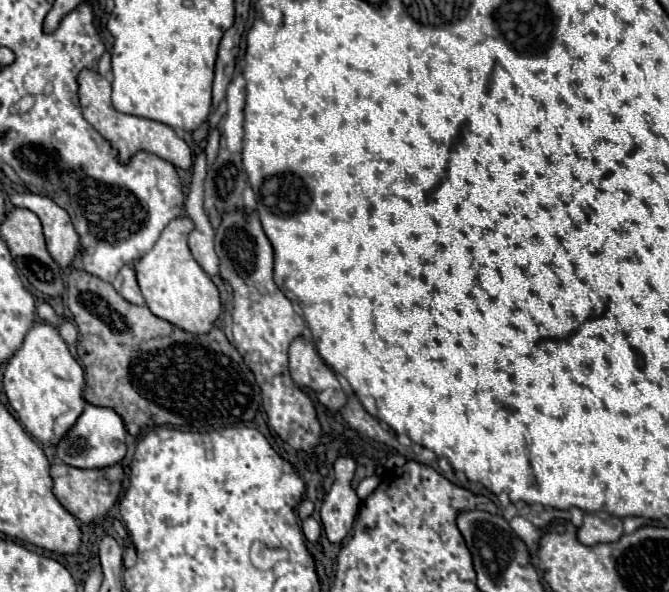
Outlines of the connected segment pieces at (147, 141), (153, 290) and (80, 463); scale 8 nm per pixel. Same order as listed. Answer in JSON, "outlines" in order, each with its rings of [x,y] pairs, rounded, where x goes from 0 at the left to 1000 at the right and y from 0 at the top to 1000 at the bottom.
{"outlines":[[[[124,118],[118,125],[118,172],[121,172],[121,186],[124,186],[127,203],[160,240],[166,240],[169,253],[175,257],[175,270],[181,277],[193,274],[205,257],[223,257],[223,260],[235,260],[238,267],[256,274],[262,284],[286,287],[286,280],[288,280],[288,253],[283,250],[283,243],[271,230],[265,230],[265,223],[250,209],[175,189],[169,182],[169,176],[166,176],[166,139],[160,132],[154,132],[151,125],[136,122],[136,118]]],[[[283,368],[256,372],[241,392],[235,412],[202,443],[202,456],[217,510],[232,534],[256,544],[259,551],[268,551],[271,557],[280,557],[283,564],[303,568],[318,557],[321,541],[333,527],[333,517],[324,483],[283,426],[280,399],[286,389],[288,375]]],[[[127,682],[115,713],[85,750],[85,774],[112,791],[157,791],[184,777],[190,764],[187,740],[190,740],[190,730],[187,730],[184,709],[172,693]]]]}

